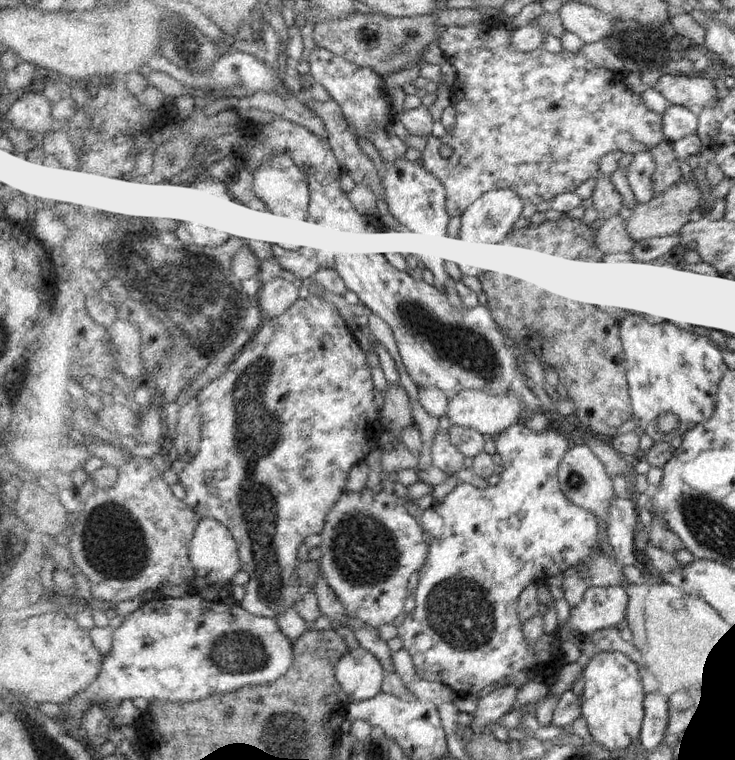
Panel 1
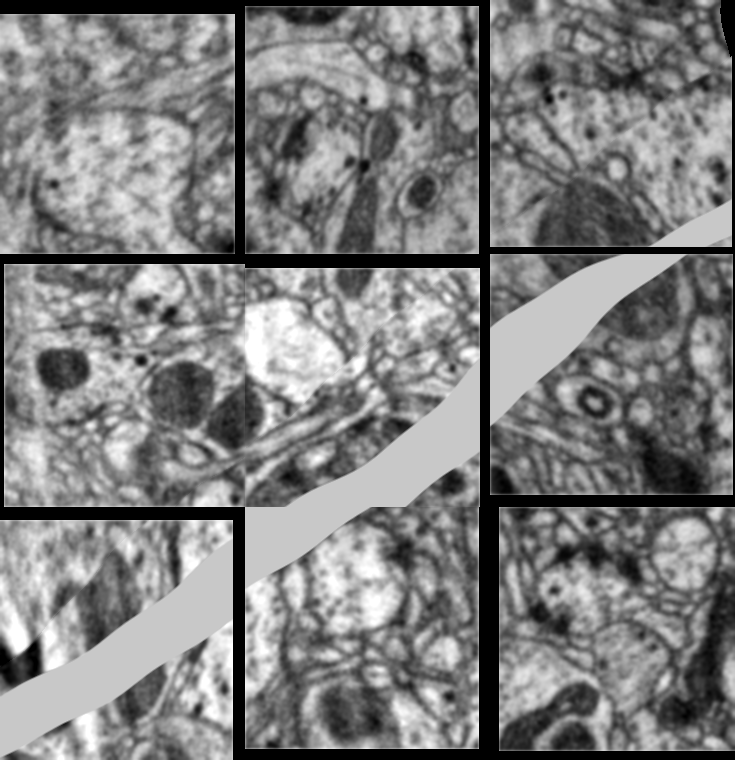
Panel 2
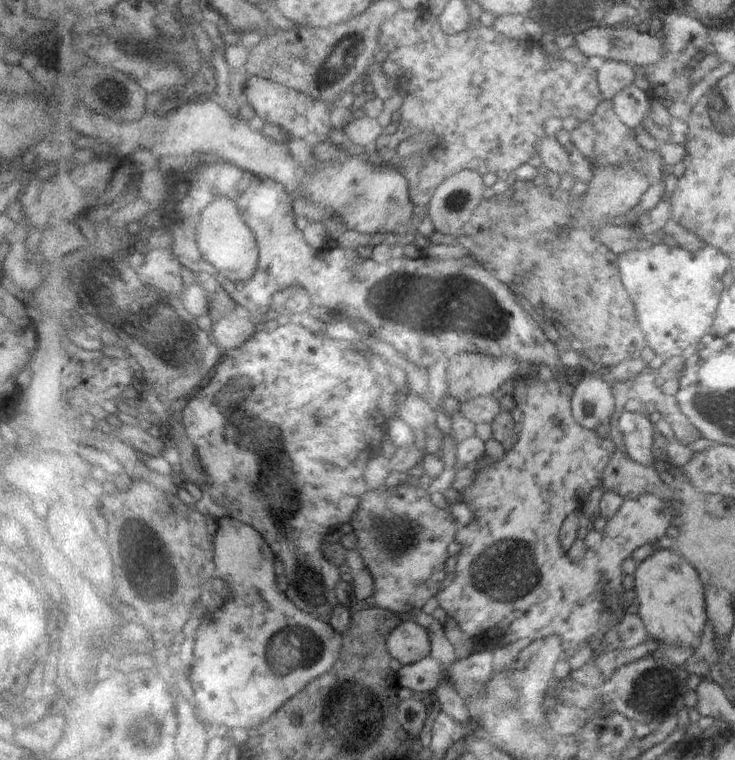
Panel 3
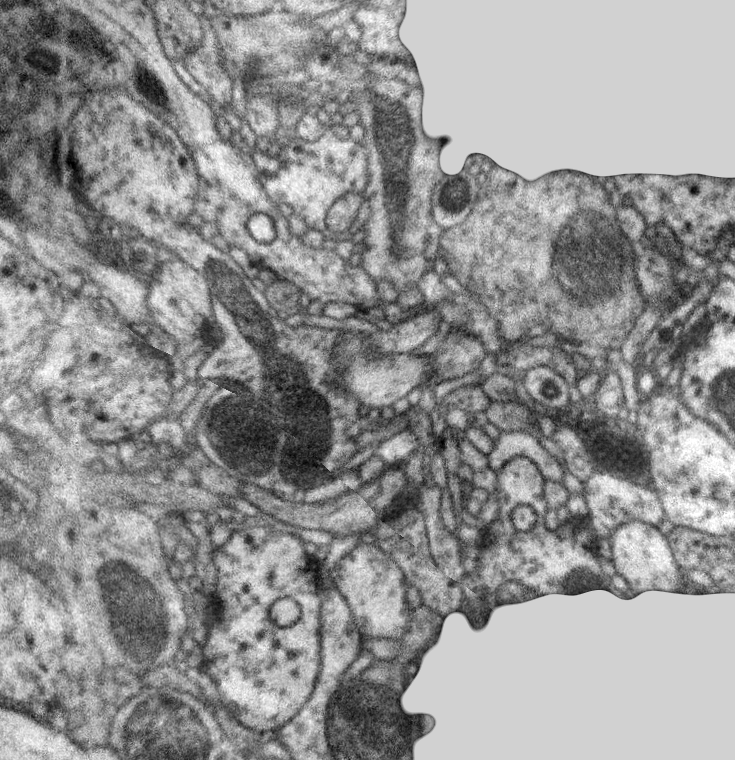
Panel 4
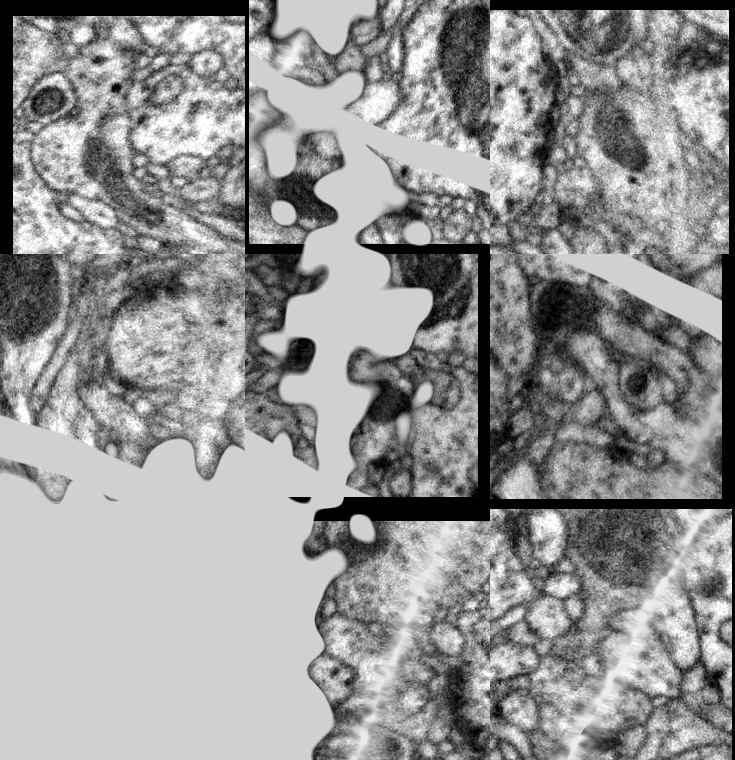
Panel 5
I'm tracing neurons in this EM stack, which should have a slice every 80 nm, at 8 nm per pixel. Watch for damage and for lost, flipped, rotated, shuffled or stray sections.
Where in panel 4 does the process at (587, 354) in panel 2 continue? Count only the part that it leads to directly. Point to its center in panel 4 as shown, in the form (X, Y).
(460, 312)

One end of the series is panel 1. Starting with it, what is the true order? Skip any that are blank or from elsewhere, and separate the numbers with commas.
1, 3, 5, 4, 2

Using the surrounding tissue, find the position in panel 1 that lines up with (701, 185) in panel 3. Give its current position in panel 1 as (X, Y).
(733, 229)

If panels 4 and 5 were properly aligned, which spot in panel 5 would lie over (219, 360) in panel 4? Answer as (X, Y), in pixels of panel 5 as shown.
(35, 371)

